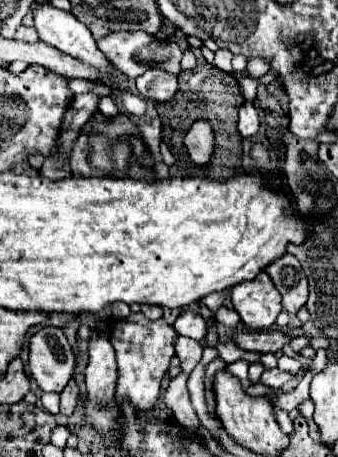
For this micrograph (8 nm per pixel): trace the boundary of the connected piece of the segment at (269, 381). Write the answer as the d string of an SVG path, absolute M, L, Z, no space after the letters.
M268 369L268 371L264 371L262 377L260 377L260 381L262 381L264 385L274 387L274 389L282 387L288 379L292 379L292 375L290 375L290 373L284 373L284 371L280 371L280 369Z

